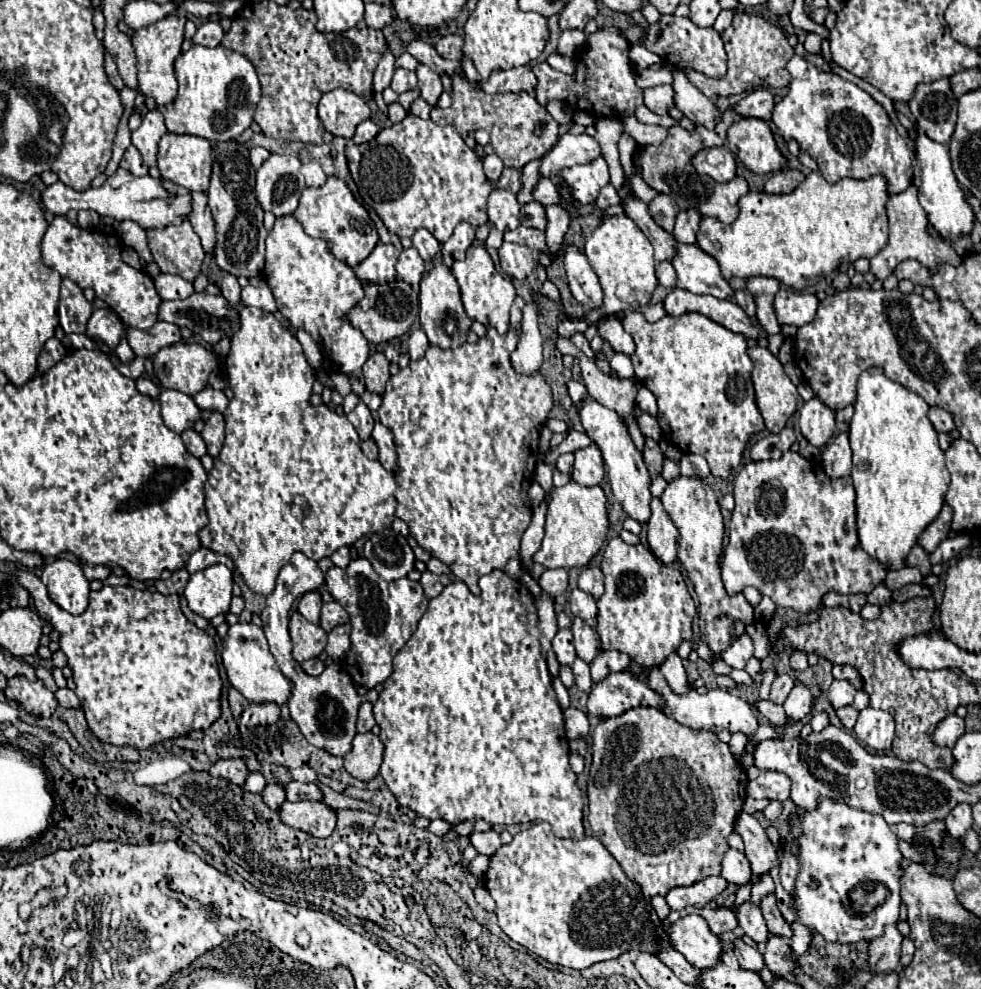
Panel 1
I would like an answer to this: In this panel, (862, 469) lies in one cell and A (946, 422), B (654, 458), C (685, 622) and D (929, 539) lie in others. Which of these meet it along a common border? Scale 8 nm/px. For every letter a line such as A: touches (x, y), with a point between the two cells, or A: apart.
A: touches (930, 420)
B: apart
C: apart
D: touches (930, 523)

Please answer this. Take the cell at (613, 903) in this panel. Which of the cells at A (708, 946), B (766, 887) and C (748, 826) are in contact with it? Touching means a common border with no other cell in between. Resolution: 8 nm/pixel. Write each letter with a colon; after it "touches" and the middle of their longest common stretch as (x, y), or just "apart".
A: touches (668, 939)
B: apart
C: apart

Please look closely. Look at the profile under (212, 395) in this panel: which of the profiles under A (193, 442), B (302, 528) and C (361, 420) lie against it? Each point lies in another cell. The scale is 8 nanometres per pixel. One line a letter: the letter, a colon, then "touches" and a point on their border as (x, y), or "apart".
A: apart
B: touches (226, 407)
C: apart

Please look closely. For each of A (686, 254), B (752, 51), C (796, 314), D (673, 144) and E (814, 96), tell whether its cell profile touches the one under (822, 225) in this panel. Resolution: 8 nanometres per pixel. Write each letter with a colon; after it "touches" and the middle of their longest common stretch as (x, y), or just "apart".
A: touches (715, 259)
B: apart
C: touches (799, 291)
D: touches (735, 216)
E: touches (856, 178)

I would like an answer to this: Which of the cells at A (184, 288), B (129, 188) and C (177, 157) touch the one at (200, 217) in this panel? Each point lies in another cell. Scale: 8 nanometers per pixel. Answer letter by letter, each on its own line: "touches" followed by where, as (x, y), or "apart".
A: apart
B: touches (190, 204)
C: touches (197, 191)

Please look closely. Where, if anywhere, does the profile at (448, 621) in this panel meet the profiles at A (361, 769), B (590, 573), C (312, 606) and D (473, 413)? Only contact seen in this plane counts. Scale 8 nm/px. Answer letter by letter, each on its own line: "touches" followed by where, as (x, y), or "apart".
A: touches (383, 753)
B: apart
C: apart
D: touches (477, 582)

